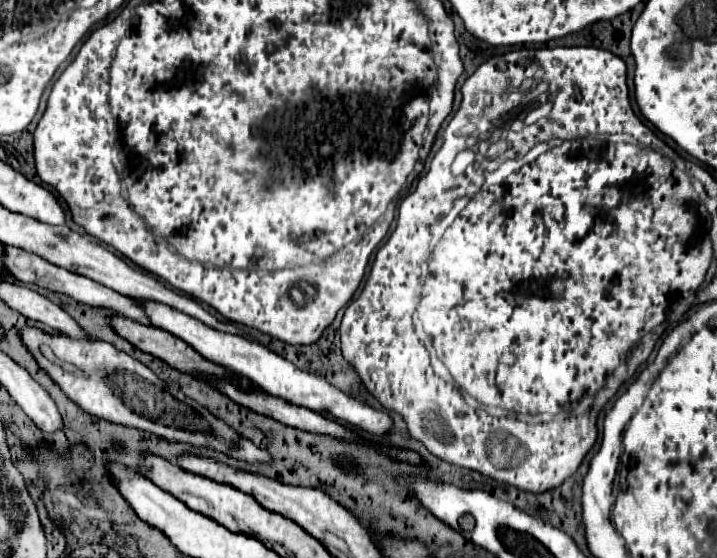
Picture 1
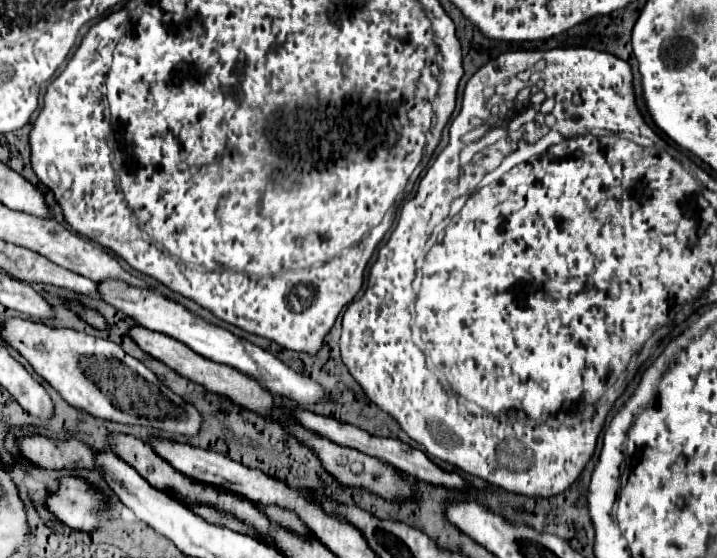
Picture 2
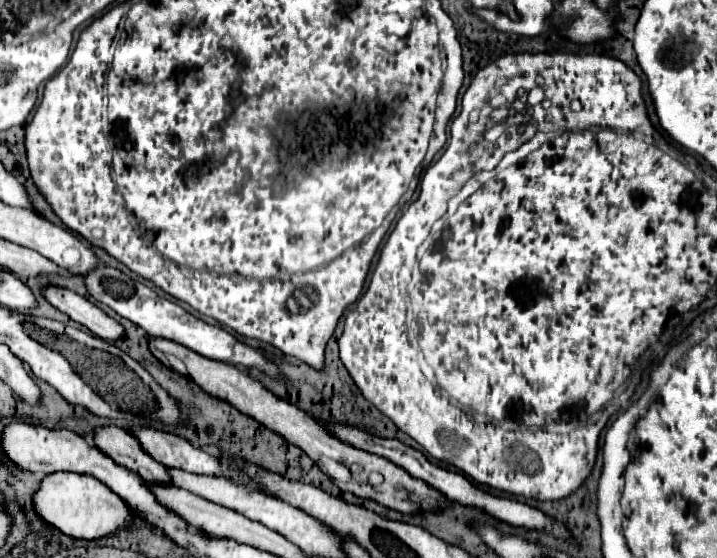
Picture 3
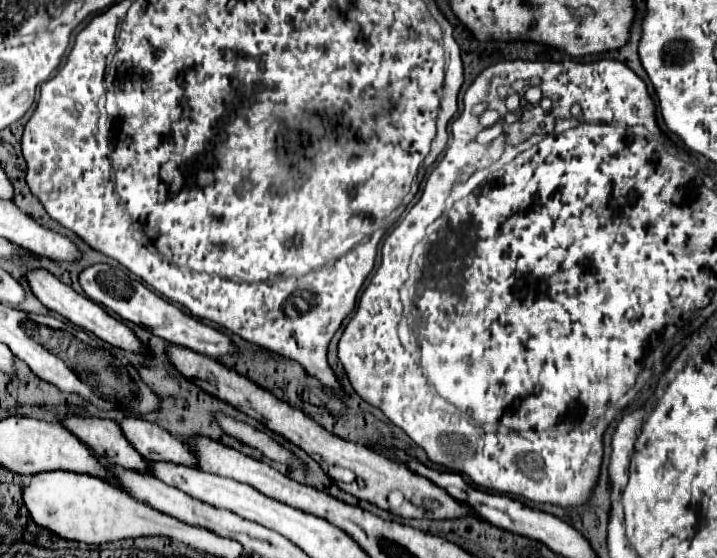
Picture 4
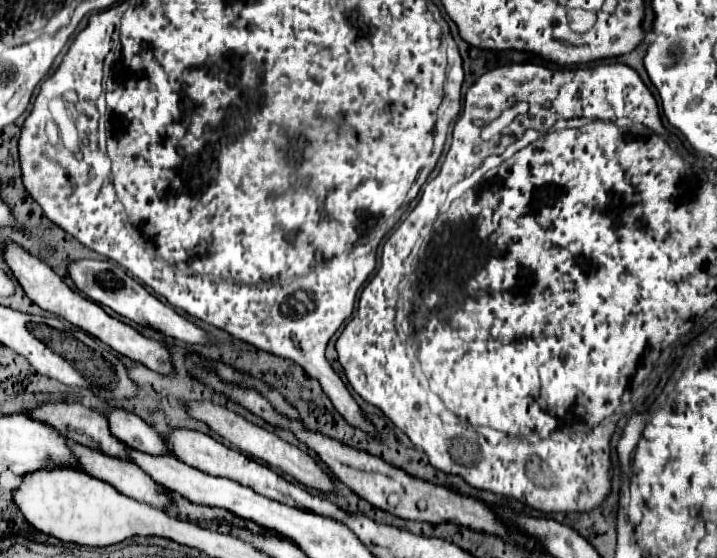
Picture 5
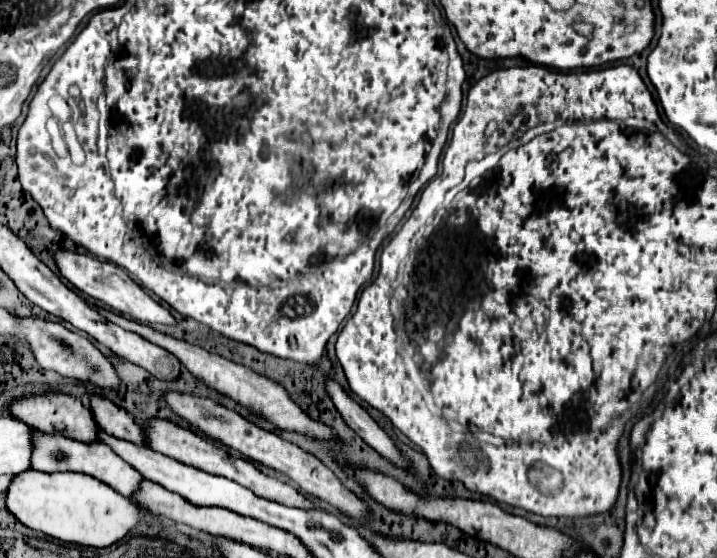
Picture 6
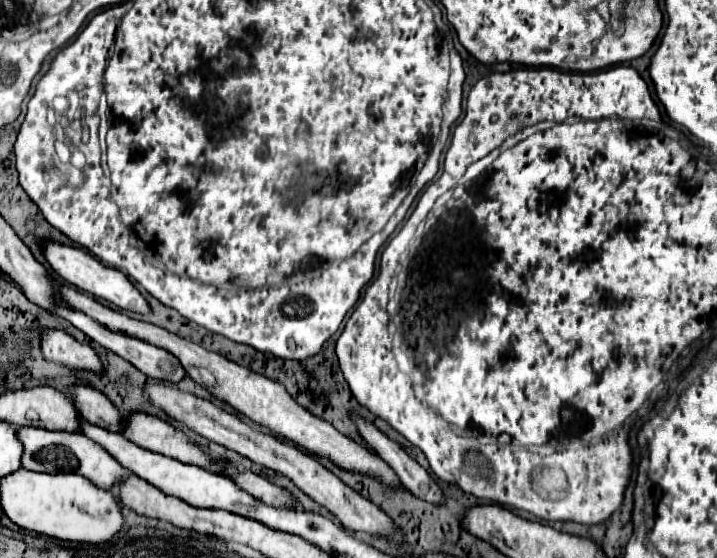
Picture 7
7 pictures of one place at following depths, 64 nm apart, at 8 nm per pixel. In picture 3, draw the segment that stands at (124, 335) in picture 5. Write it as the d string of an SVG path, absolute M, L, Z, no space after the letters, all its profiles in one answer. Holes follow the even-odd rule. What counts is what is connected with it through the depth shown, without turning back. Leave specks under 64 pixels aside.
M54 286L46 288L44 296L52 306L56 306L60 312L68 314L74 322L86 326L92 334L106 338L106 340L118 340L124 336L124 328L116 320L106 316L98 306L88 302L86 298L70 292L70 290L54 288Z

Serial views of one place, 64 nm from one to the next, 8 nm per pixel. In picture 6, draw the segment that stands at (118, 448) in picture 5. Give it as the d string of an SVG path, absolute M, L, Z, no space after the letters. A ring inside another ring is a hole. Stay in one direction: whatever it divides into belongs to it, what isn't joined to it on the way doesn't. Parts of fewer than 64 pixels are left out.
M42 394L42 396L30 396L16 400L10 406L10 414L14 418L22 418L28 426L36 426L36 430L42 430L46 434L60 434L72 440L80 440L86 444L100 442L100 426L94 420L94 414L90 408L84 408L78 398L72 398L68 394Z

